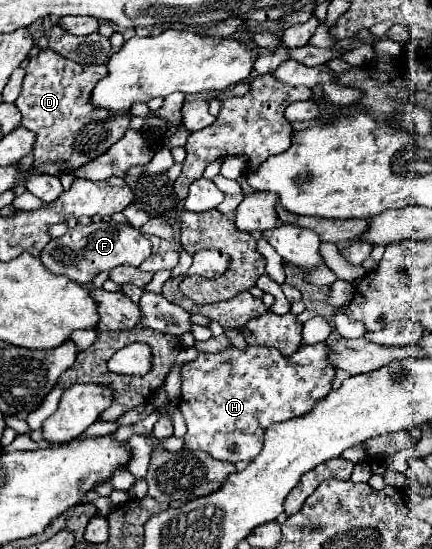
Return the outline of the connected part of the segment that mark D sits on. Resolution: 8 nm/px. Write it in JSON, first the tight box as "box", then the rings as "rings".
{"box":[16,49,130,165],"rings":[[[44,49],[38,57],[30,59],[16,107],[22,113],[22,125],[36,133],[36,165],[46,161],[70,161],[70,165],[84,165],[124,137],[130,125],[130,113],[118,115],[90,103],[92,89],[106,75],[106,65],[78,65],[50,49]]]}

